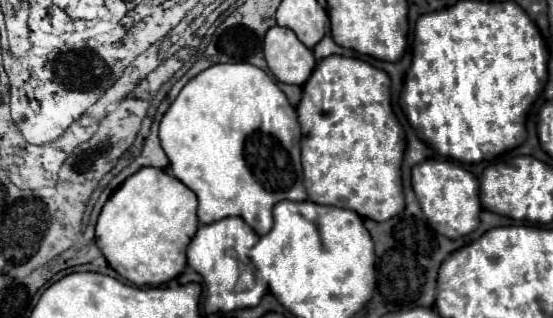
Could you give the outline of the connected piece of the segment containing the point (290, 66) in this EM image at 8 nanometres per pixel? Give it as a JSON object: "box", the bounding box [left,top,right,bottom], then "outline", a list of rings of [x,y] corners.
{"box":[264,25,316,85],"outline":[[[274,25],[264,37],[264,57],[268,69],[280,83],[304,85],[316,65],[312,51],[300,43],[294,31]]]}

